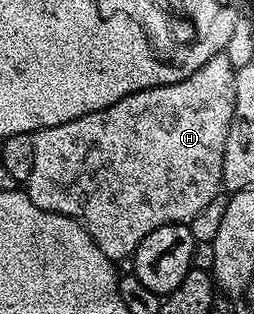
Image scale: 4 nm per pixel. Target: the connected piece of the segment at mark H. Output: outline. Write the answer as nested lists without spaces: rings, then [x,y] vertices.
[[[215,54],[203,66],[199,67],[195,73],[190,74],[181,82],[173,84],[157,84],[156,86],[146,86],[141,92],[132,92],[119,102],[99,110],[95,114],[87,114],[75,118],[71,122],[63,122],[59,126],[44,128],[32,133],[35,142],[35,163],[31,166],[31,178],[27,181],[27,191],[31,202],[35,202],[37,208],[42,208],[48,212],[58,212],[64,216],[70,216],[72,220],[79,220],[91,234],[91,238],[103,250],[103,254],[108,260],[120,262],[121,259],[132,257],[139,242],[151,234],[151,230],[159,230],[159,226],[168,224],[188,224],[222,191],[221,175],[223,174],[223,154],[227,146],[227,134],[231,130],[231,118],[235,114],[235,74],[237,68],[233,60],[226,54]]]

